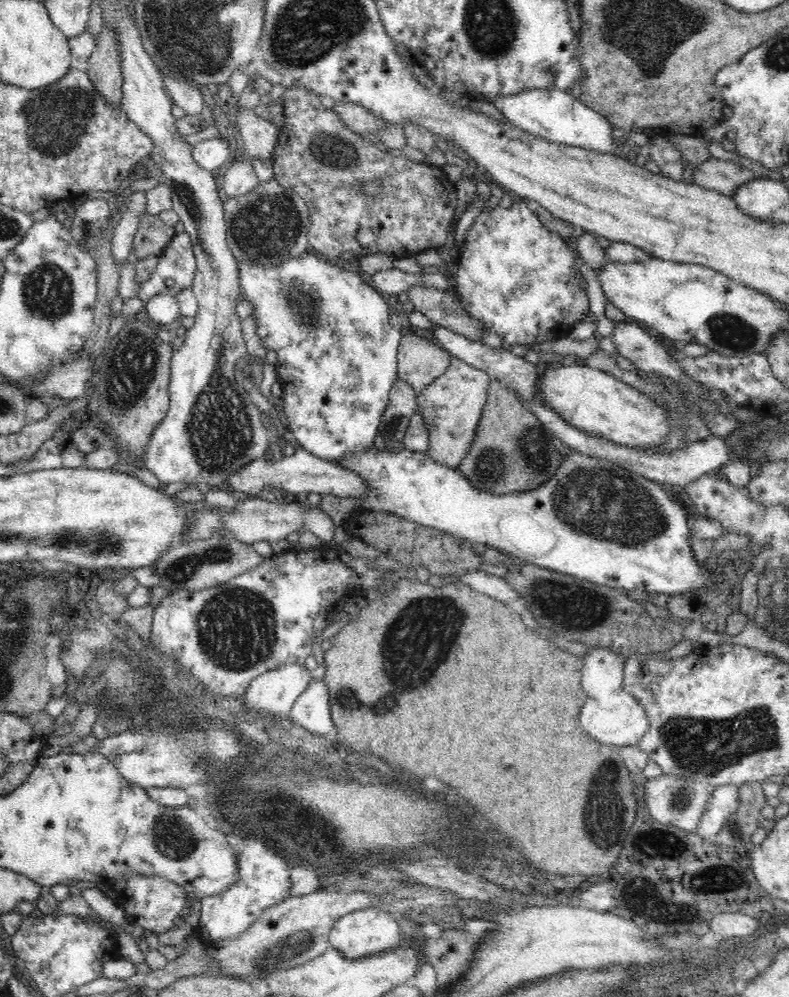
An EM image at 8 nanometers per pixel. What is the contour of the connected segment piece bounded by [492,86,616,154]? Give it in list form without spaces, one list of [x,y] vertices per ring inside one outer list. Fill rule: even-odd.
[[[552,86],[552,88],[527,90],[520,94],[496,98],[492,103],[513,126],[526,133],[566,146],[602,153],[615,152],[616,140],[612,134],[614,126],[598,111],[590,109],[567,91]]]

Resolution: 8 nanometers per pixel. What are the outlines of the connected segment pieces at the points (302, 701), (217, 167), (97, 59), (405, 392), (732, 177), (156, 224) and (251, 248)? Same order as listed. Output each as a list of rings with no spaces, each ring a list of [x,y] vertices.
[[[312,680],[294,703],[289,719],[314,736],[334,737],[329,690],[323,680]]]
[[[226,139],[204,140],[193,147],[192,157],[198,166],[220,175],[229,165],[232,155]]]
[[[105,26],[97,38],[94,52],[87,60],[86,72],[95,89],[104,97],[104,101],[114,109],[121,108],[123,98],[120,61],[120,53],[117,51],[117,34],[113,28]]]
[[[396,380],[390,391],[381,423],[378,425],[378,434],[385,440],[385,446],[394,442],[403,442],[405,432],[409,426],[412,415],[417,409],[417,394],[415,390],[402,381]]]
[[[713,157],[696,167],[693,177],[694,184],[726,196],[731,196],[742,183],[756,180],[754,172],[744,166]]]
[[[146,212],[140,215],[137,229],[131,251],[133,260],[161,254],[176,235],[173,223]]]
[[[276,179],[259,184],[248,194],[224,202],[227,242],[236,260],[250,266],[282,264],[309,252],[310,216],[303,198],[292,189],[280,186]]]

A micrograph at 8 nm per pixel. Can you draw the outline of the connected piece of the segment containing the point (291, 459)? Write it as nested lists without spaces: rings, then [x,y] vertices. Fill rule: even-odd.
[[[300,446],[296,448],[293,455],[282,457],[277,461],[270,461],[269,458],[253,460],[236,472],[230,473],[225,480],[226,490],[239,490],[249,497],[256,496],[266,486],[269,486],[269,489],[277,486],[286,492],[300,493],[302,496],[315,492],[320,495],[332,494],[360,499],[364,498],[364,494],[368,492],[368,487],[366,487],[368,483],[358,473],[340,466],[338,462],[322,460]]]

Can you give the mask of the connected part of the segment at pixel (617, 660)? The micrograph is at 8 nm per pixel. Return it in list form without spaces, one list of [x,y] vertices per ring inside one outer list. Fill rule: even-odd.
[[[591,648],[583,657],[583,667],[581,672],[581,685],[586,693],[586,702],[580,712],[580,726],[598,742],[602,744],[612,744],[614,748],[632,746],[644,736],[649,729],[650,723],[644,713],[640,703],[627,692],[624,692],[623,668],[626,657],[609,648]]]

